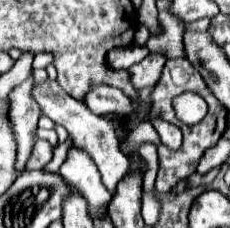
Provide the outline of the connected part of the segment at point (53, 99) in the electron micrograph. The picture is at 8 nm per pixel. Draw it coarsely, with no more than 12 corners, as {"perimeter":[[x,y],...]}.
{"perimeter":[[57,80],[35,84],[41,112],[89,154],[115,194],[131,172],[113,124]]}

